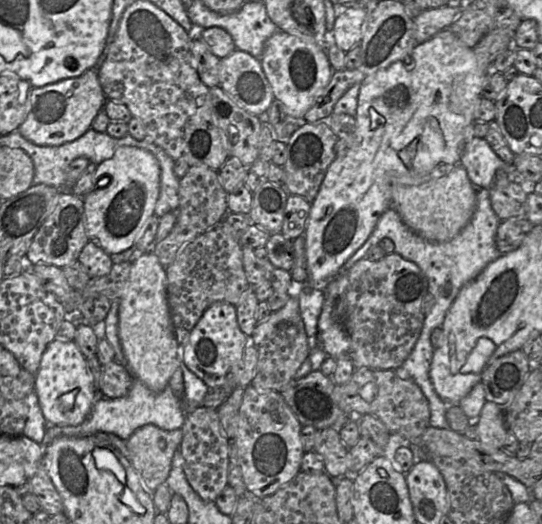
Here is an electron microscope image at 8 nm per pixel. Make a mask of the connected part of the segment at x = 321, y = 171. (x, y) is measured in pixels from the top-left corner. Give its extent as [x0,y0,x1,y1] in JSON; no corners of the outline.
[283,118,338,204]

